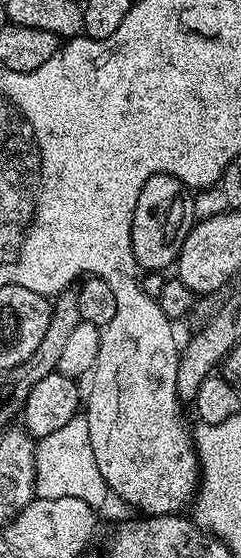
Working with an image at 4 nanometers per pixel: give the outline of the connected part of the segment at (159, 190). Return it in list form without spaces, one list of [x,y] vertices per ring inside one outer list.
[[[154,175],[140,189],[140,201],[136,201],[136,213],[132,217],[132,253],[143,272],[165,272],[178,262],[178,254],[184,245],[184,237],[194,227],[194,195],[171,175]]]

